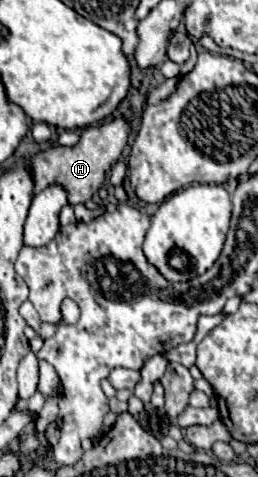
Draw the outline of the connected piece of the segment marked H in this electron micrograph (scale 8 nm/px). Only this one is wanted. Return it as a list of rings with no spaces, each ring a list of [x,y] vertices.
[[[115,118],[111,124],[97,124],[85,128],[81,132],[79,144],[75,144],[73,148],[53,146],[45,152],[35,154],[29,160],[29,170],[33,174],[33,184],[35,184],[33,194],[39,194],[47,186],[59,184],[65,188],[71,206],[85,204],[103,186],[107,170],[119,160],[123,148],[127,146],[127,136],[129,136],[129,124],[123,118]]]

